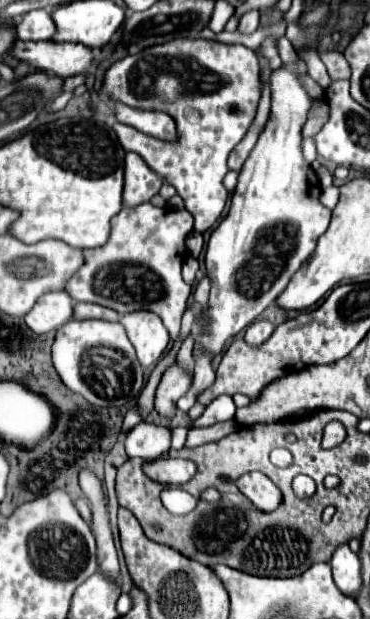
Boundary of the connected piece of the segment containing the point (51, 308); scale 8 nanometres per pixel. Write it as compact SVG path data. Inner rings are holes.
M56 291L42 295L32 307L32 311L24 317L24 321L34 333L44 335L68 323L72 319L72 311L74 311L72 297L66 291Z

